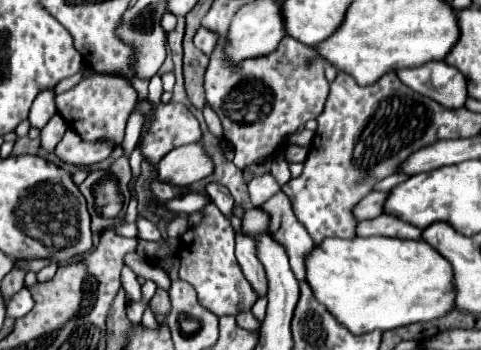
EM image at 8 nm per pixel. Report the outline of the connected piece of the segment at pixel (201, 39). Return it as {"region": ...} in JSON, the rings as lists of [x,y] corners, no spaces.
{"region":[[[200,26],[198,32],[196,32],[196,36],[194,36],[194,46],[200,48],[204,54],[212,54],[212,50],[214,50],[214,46],[216,46],[214,36],[216,36],[214,32],[210,32],[210,30],[206,30],[204,26]]]}

